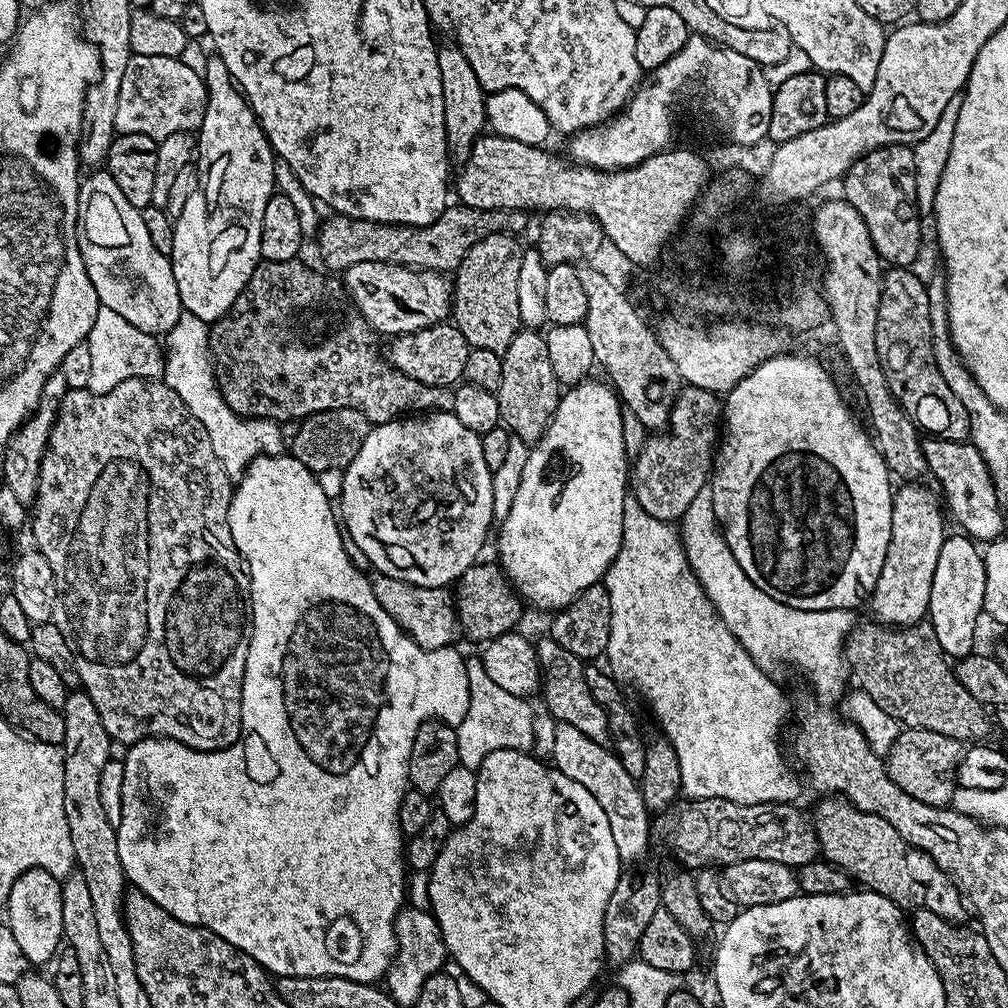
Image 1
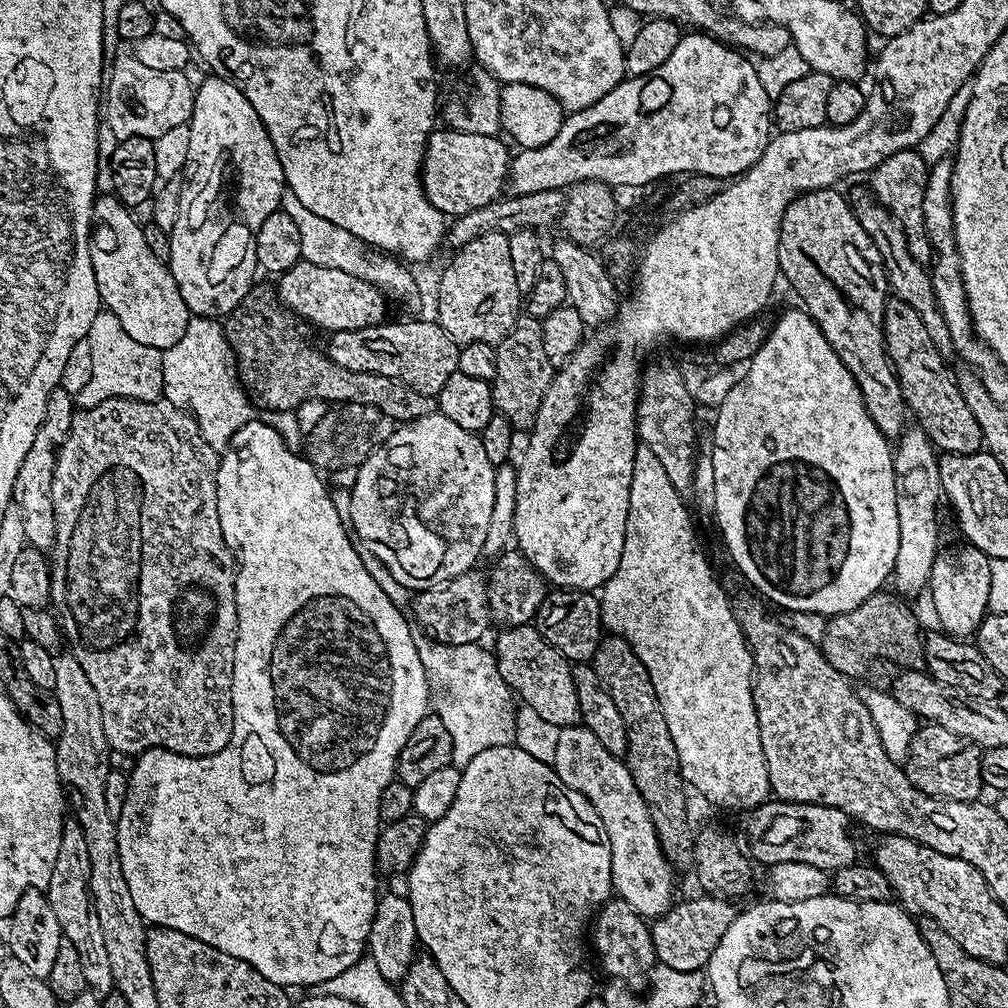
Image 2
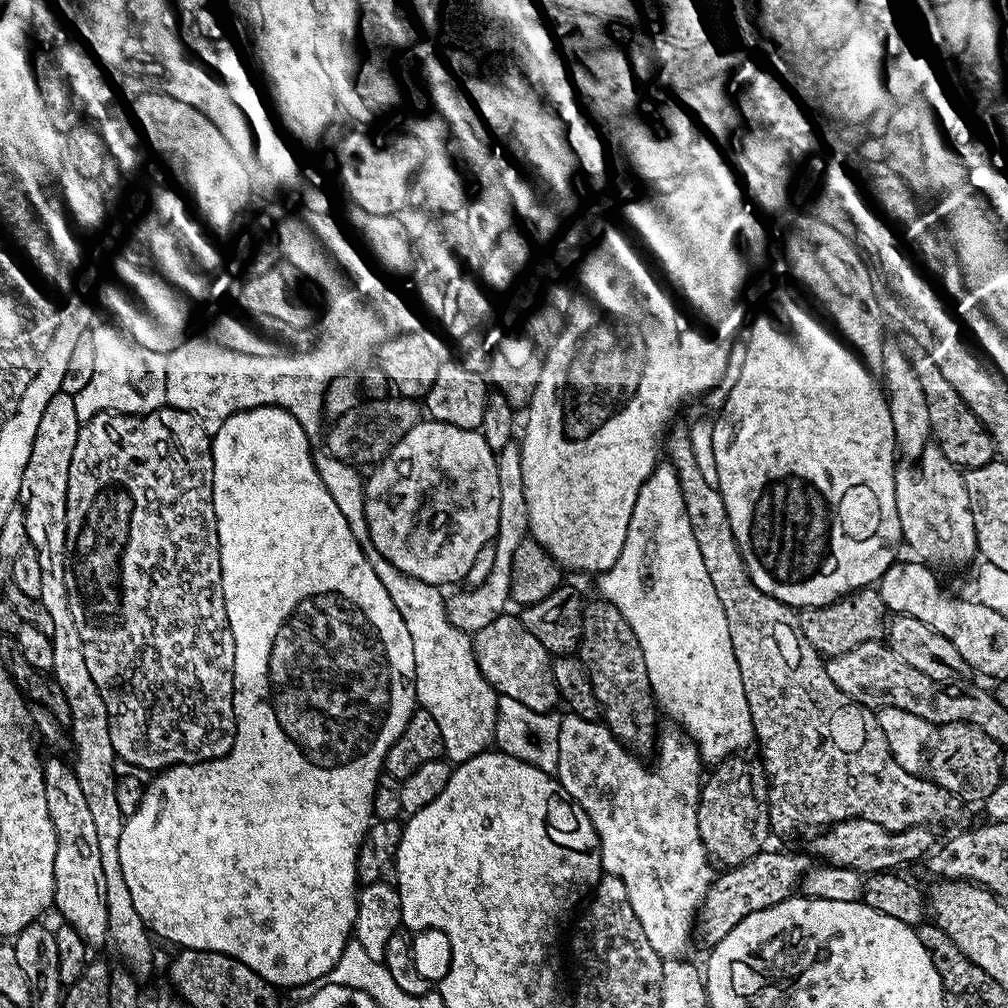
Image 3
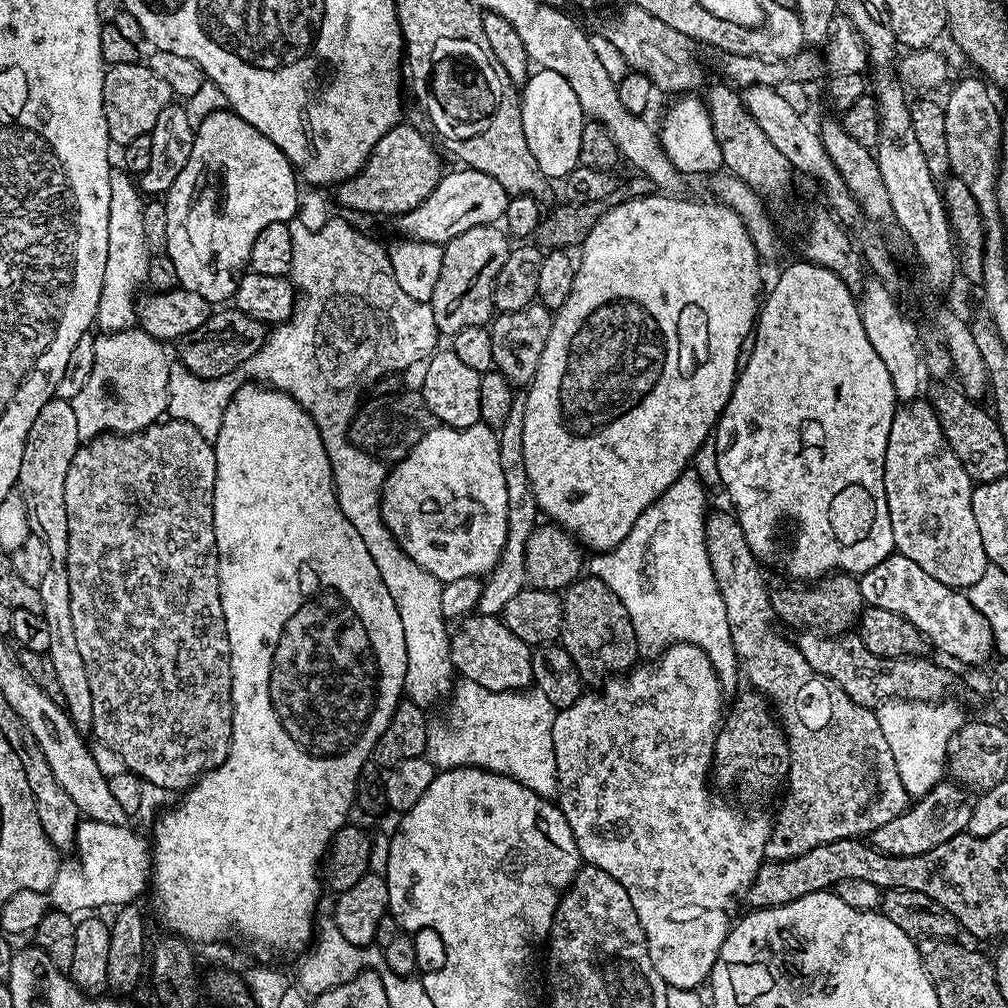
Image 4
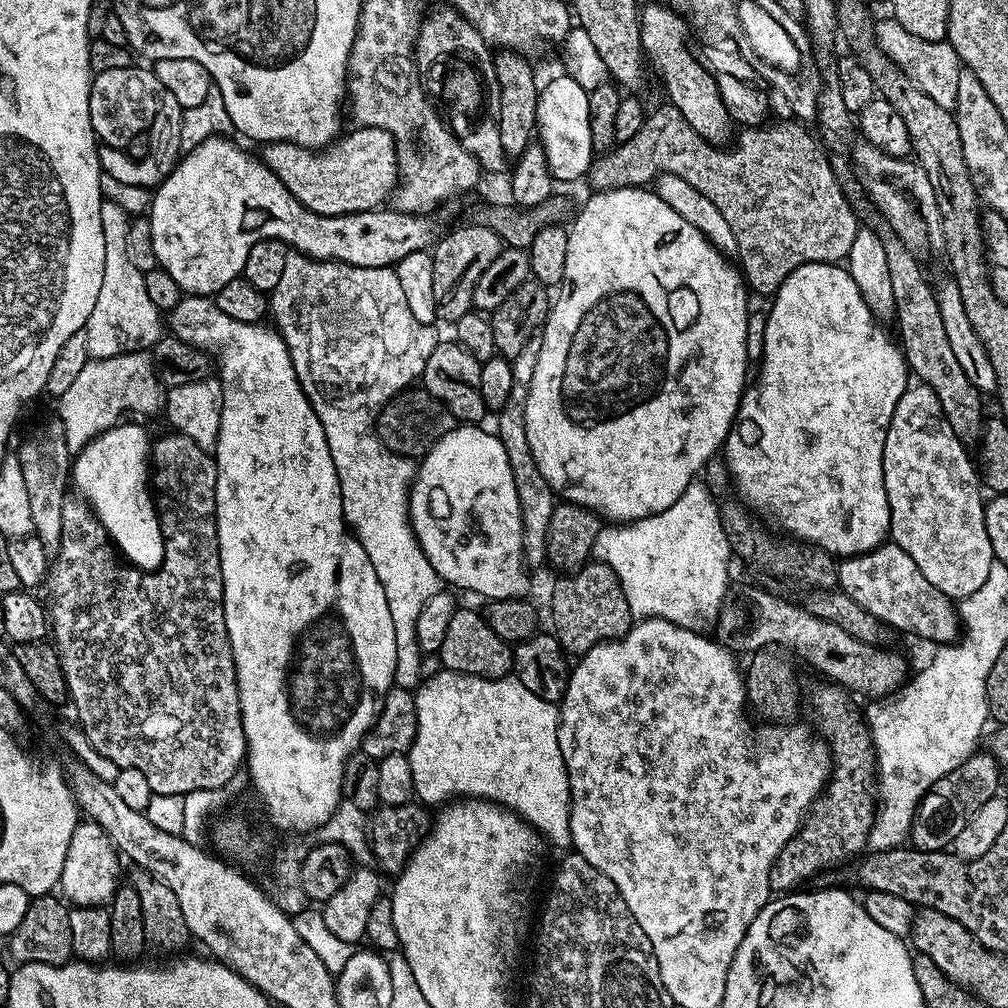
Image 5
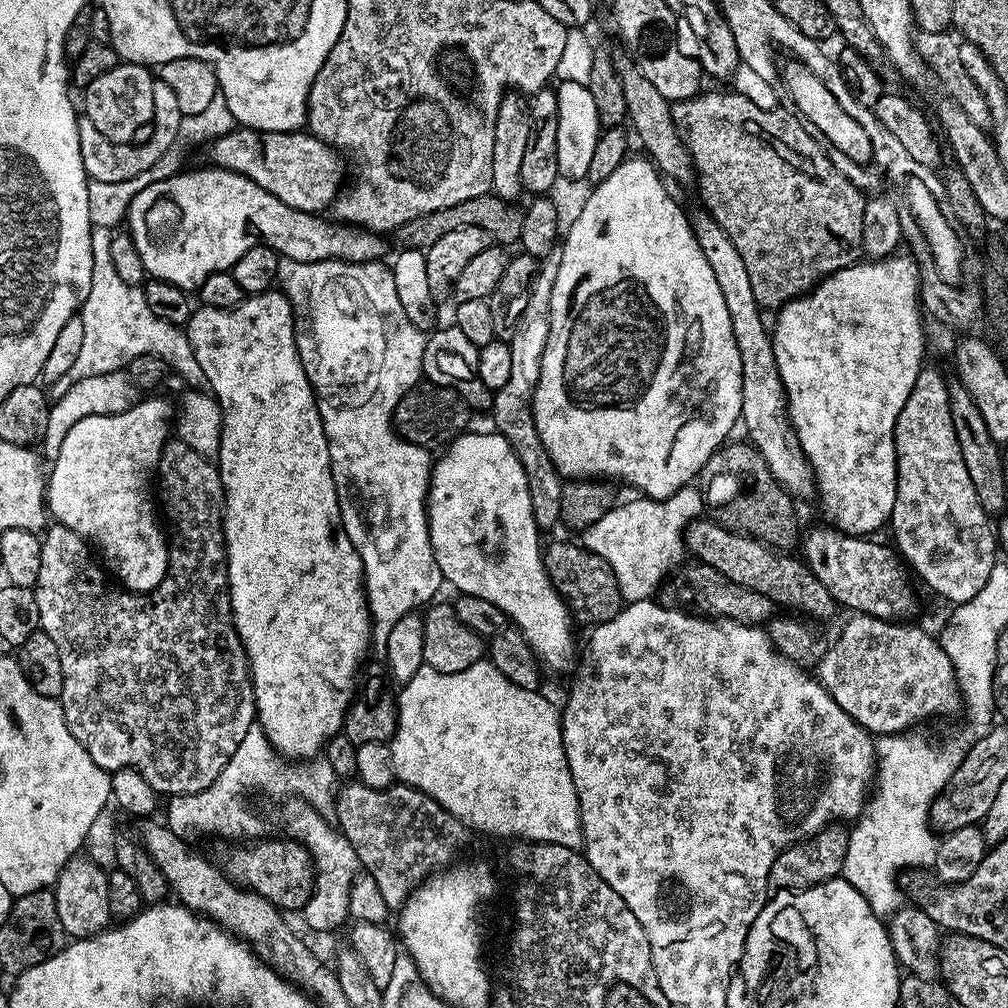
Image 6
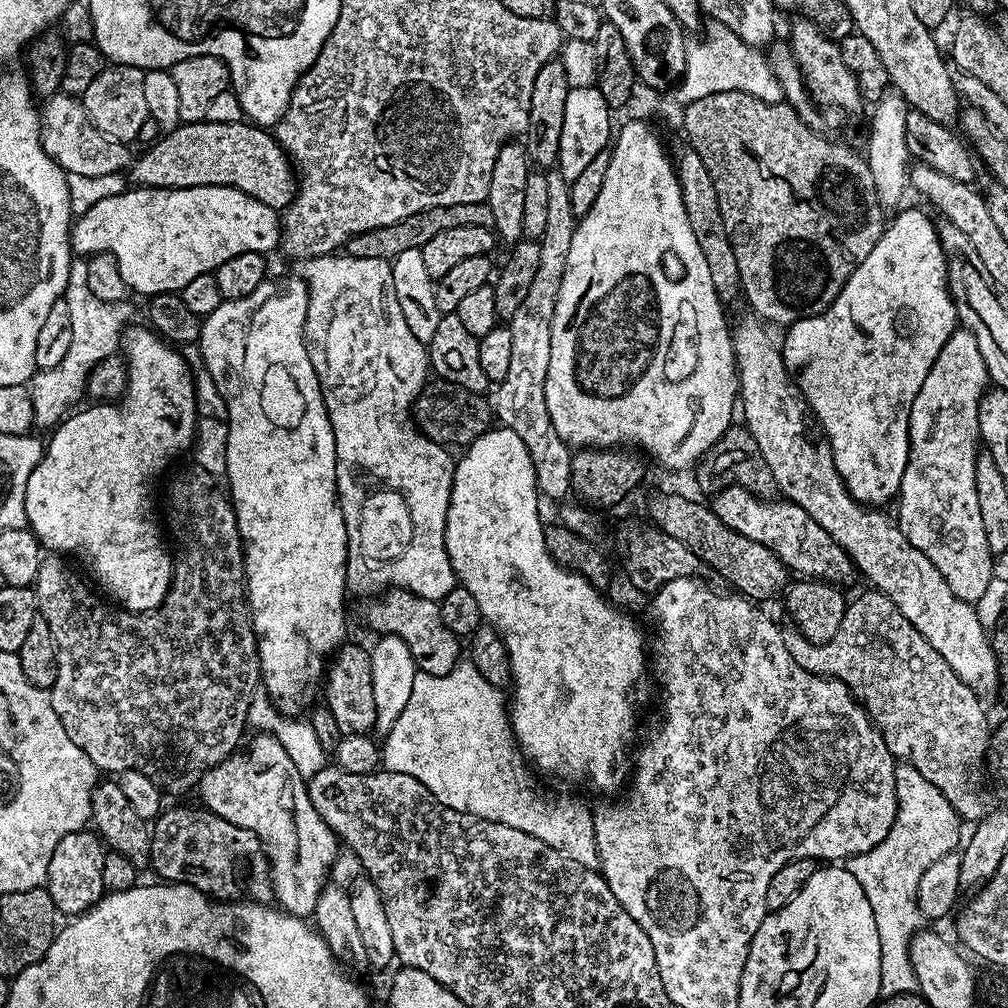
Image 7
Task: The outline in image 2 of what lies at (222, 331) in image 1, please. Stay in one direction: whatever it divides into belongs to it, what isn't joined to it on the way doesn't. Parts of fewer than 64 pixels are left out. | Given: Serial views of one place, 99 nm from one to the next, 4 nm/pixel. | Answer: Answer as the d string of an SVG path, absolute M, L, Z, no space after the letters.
M254 286L245 294L240 306L227 317L226 335L234 357L236 375L257 409L269 408L272 412L282 412L278 414L288 414L291 413L288 412L291 408L296 408L307 400L332 400L328 402L369 404L382 410L382 414L386 414L394 422L416 420L419 416L428 416L431 412L437 411L437 397L415 392L413 388L397 384L390 378L375 376L374 373L352 373L336 365L319 347L318 349L300 348L299 342L292 340L296 336L296 324L298 325L297 317L280 303L275 287Z

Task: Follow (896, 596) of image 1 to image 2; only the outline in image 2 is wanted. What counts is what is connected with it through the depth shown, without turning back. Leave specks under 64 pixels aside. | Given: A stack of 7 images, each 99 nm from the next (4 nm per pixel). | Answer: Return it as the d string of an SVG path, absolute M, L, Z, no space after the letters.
M918 426L904 429L894 448L892 465L896 471L894 490L898 506L898 558L891 579L900 592L920 592L928 587L931 567L941 547L940 532L936 529L936 502L942 498L940 462L937 449L928 435Z

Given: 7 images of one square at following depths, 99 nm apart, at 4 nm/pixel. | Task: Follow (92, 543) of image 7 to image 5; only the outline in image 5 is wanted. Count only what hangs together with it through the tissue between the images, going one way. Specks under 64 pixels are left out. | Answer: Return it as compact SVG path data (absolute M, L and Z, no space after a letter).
M121 422L116 425L115 428L108 428L106 431L101 432L99 436L85 446L85 448L75 453L74 459L70 464L70 484L73 489L78 491L79 499L83 500L85 504L91 508L92 512L100 520L100 524L108 531L108 539L112 541L117 553L127 563L131 564L133 568L139 568L141 572L155 572L160 567L160 563L164 561L164 530L160 527L160 514L156 507L156 501L154 499L154 492L151 487L145 486L141 492L136 492L136 480L147 481L150 476L150 439L148 440L148 432L140 424L128 424L129 422Z

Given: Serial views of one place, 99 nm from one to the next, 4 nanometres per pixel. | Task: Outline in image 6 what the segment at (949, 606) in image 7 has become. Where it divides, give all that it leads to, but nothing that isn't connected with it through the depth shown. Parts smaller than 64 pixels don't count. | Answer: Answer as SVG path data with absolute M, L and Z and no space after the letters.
M700 210L696 217L691 217L690 223L702 254L706 254L706 262L710 262L710 270L714 270L714 278L718 278L718 290L722 290L722 298L726 298L726 310L730 310L730 326L734 326L734 342L738 342L738 354L742 358L740 418L742 428L748 431L747 439L766 462L770 474L774 474L776 481L793 498L815 497L816 474L792 429L792 420L788 417L788 395L778 374L778 362L774 362L772 334L769 325L764 325L765 313L754 298L746 265L726 230L722 230L707 211Z

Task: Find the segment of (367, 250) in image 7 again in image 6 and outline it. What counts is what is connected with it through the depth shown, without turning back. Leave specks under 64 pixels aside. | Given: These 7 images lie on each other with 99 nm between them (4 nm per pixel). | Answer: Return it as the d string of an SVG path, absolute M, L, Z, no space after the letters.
M495 193L479 195L476 198L467 199L457 206L444 207L442 210L432 211L430 214L420 215L408 223L404 223L396 231L396 238L407 248L427 250L434 242L438 242L445 234L458 230L464 226L478 226L486 230L495 243L502 246L512 246L519 243L524 221L524 210L509 200L500 199Z

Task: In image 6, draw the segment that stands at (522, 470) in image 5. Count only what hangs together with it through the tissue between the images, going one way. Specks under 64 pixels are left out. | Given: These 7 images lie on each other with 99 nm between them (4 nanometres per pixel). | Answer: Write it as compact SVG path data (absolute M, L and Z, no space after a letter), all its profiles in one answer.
M556 250L549 252L539 261L538 271L532 281L532 291L516 321L516 331L510 341L510 379L506 381L506 386L495 389L490 409L490 417L492 416L496 423L493 424L495 431L510 442L510 446L518 454L518 460L522 462L522 470L526 470L530 506L534 510L537 525L544 530L551 524L561 523L560 511L565 481L538 434L538 426L532 413L532 399L542 370L546 342L550 338L550 294L554 290L554 278L558 278L559 265L560 254Z

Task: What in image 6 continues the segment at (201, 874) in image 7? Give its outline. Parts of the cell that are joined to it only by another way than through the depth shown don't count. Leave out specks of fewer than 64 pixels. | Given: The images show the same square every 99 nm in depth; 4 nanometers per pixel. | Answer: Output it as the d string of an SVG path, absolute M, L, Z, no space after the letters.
M257 839L255 842L245 843L245 848L236 846L232 853L222 863L223 873L237 886L243 886L251 892L257 892L271 902L274 907L285 913L303 909L304 903L312 893L314 869L312 855L303 843L295 839L266 840Z

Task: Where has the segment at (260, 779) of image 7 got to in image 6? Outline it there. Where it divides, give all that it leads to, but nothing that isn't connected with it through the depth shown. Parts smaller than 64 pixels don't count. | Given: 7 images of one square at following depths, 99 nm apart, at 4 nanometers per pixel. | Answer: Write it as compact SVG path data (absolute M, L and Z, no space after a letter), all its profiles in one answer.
M301 806L288 820L288 828L297 841L303 843L312 855L314 879L312 893L302 909L304 920L316 932L332 932L343 920L349 919L351 884L361 875L360 859L354 854L354 846L325 817L314 808Z

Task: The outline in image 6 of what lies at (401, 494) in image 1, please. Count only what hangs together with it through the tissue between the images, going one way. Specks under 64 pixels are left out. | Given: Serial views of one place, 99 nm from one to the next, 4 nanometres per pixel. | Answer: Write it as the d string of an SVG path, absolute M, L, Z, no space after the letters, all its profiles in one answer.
M469 430L462 436L457 436L451 444L447 445L444 457L437 459L432 466L432 477L428 483L428 529L430 530L430 542L432 543L432 553L440 567L441 577L445 581L448 580L457 589L460 594L474 594L474 598L486 598L486 602L490 602L494 606L498 606L498 610L502 610L502 614L507 618L518 631L528 640L528 645L532 647L533 654L540 661L545 669L553 668L556 672L564 672L572 664L572 659L576 656L576 640L572 637L572 624L574 625L574 617L568 611L568 605L564 603L563 596L556 593L556 588L550 582L548 572L544 568L544 557L542 555L542 544L540 548L541 529L534 518L534 510L530 506L530 490L526 482L526 470L522 470L522 462L518 460L518 454L514 452L510 446L510 442L506 437L501 436L495 430L489 432L475 432Z

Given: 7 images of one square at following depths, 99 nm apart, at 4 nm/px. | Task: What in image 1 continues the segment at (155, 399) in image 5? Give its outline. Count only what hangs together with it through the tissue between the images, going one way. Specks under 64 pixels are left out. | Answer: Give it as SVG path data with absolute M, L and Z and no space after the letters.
M101 306L94 318L87 341L90 350L90 382L87 389L94 394L106 394L127 380L160 380L164 375L165 349L157 337L130 326L122 314Z

